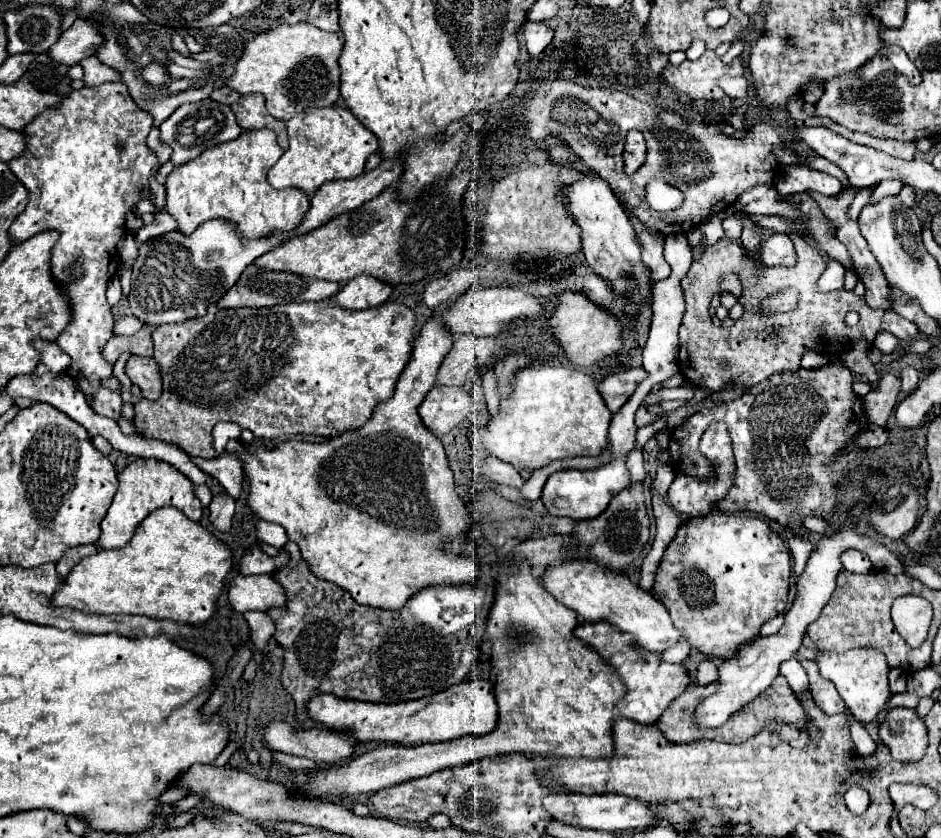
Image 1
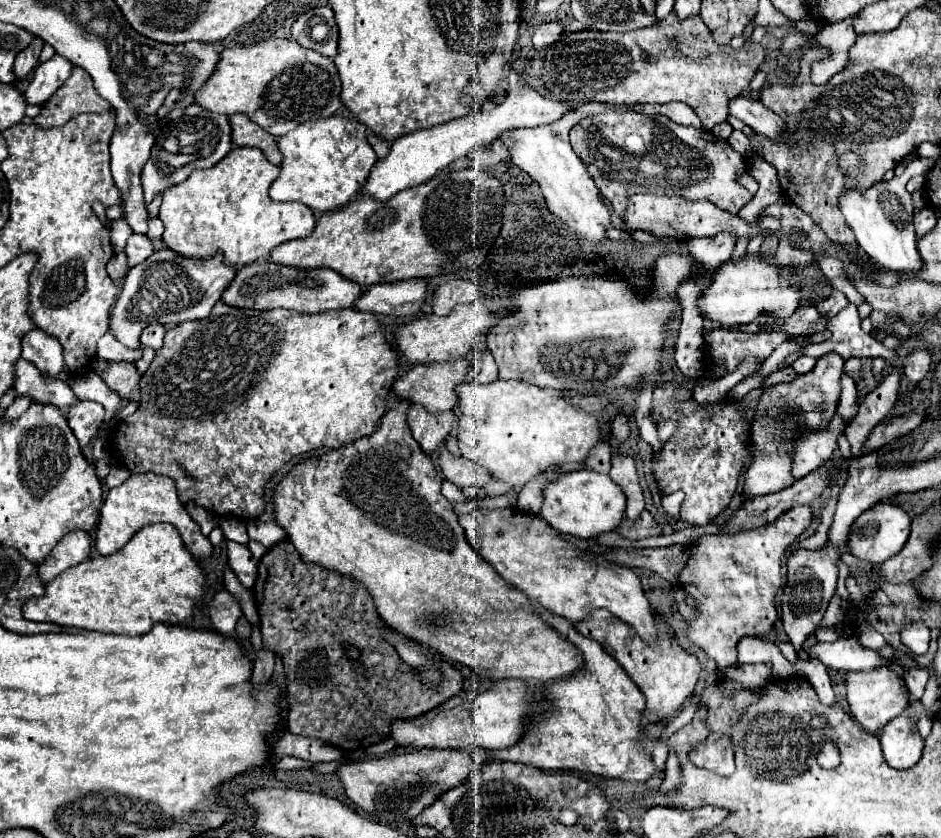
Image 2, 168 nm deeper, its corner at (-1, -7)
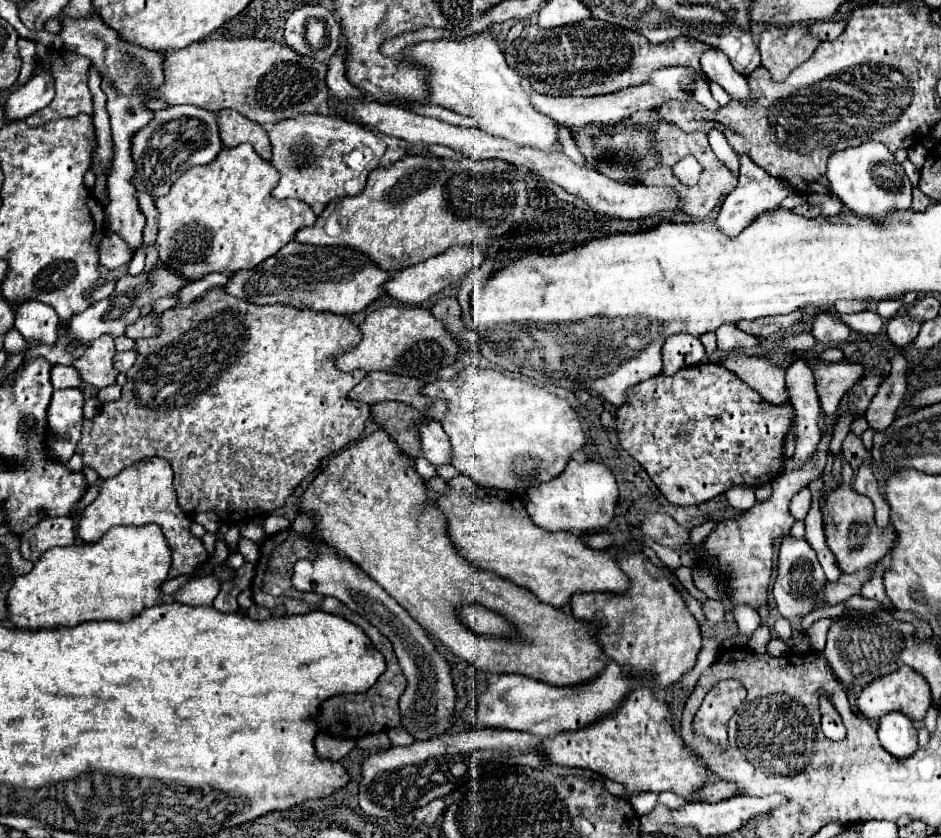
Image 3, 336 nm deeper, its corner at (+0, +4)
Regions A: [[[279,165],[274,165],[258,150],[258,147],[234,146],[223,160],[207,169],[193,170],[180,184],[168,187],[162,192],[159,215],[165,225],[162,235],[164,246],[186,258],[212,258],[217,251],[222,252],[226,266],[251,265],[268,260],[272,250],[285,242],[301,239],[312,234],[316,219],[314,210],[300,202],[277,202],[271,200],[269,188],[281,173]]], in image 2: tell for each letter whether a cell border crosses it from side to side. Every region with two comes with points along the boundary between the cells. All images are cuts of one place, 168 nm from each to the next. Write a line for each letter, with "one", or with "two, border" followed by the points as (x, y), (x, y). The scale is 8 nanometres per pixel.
A: one

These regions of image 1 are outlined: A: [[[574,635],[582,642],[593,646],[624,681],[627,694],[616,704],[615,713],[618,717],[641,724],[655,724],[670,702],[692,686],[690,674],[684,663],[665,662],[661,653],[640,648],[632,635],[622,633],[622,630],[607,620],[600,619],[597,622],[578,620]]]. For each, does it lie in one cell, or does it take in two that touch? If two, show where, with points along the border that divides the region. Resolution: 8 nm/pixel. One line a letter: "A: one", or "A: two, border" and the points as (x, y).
A: one

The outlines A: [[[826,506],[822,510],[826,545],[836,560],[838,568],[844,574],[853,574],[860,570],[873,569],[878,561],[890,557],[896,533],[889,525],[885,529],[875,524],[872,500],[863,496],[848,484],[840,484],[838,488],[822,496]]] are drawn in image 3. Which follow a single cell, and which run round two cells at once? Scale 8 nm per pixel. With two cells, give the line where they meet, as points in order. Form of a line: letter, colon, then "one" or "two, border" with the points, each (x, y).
A: one

